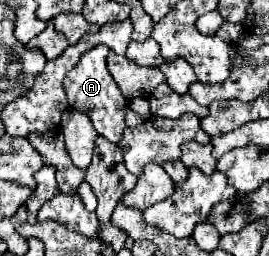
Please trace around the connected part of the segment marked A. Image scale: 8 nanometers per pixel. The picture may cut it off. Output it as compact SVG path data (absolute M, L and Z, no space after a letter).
M95 46L81 56L77 66L65 76L63 88L67 92L67 102L71 108L87 114L97 130L99 136L105 136L111 142L119 142L125 130L125 106L127 100L123 98L119 86L115 84L113 76L107 70L107 46Z

